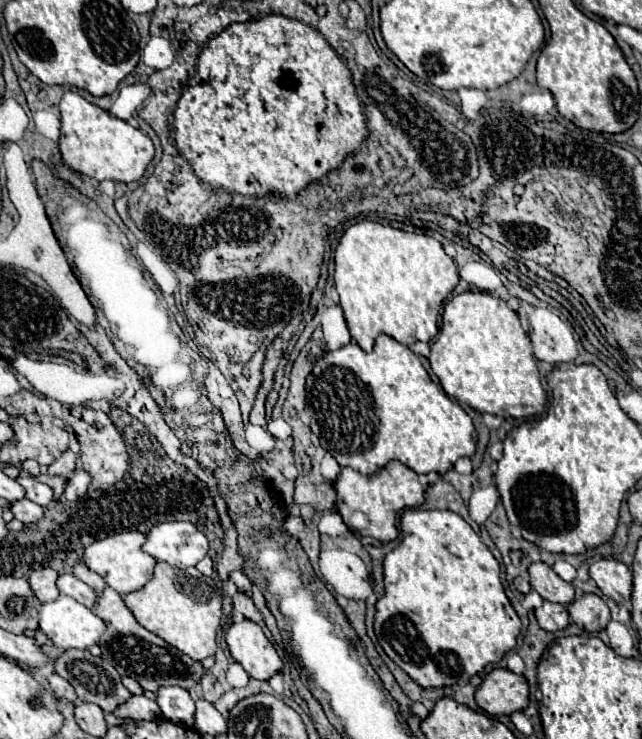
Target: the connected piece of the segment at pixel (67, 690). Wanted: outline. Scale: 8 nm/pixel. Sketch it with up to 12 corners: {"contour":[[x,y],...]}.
{"contour":[[48,675],[56,699],[76,703],[72,685],[60,675]]}

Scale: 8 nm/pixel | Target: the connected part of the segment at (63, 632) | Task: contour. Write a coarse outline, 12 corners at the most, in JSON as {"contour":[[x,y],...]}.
{"contour":[[60,593],[38,609],[38,629],[58,649],[88,649],[104,621]]}

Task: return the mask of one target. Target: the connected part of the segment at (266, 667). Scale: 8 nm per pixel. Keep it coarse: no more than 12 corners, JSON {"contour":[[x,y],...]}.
{"contour":[[244,619],[226,631],[230,655],[252,679],[282,669],[260,625]]}

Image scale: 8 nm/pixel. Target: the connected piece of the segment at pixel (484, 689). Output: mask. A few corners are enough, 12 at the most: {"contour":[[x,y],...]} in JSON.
{"contour":[[492,669],[476,691],[488,715],[528,707],[528,681]]}

